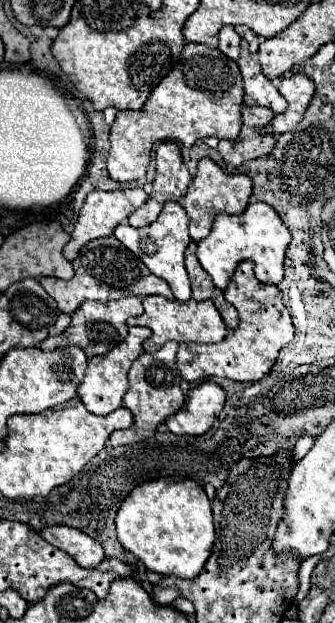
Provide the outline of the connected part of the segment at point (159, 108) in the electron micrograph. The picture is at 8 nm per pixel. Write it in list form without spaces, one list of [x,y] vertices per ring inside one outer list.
[[[185,43],[179,61],[153,89],[145,105],[139,111],[117,113],[109,131],[109,177],[119,183],[141,179],[151,161],[151,145],[161,141],[181,141],[181,145],[189,149],[195,141],[205,137],[237,139],[241,131],[241,105],[243,81],[237,63],[219,49],[201,43]]]

